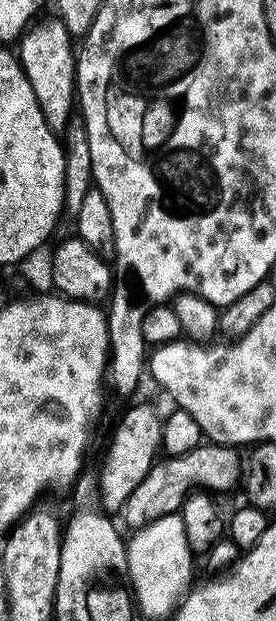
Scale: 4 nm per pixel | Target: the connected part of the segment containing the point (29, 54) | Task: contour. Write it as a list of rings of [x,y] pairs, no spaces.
[[[38,17],[21,34],[19,38],[19,61],[31,88],[35,92],[35,100],[39,100],[39,108],[43,112],[43,120],[55,132],[61,132],[74,121],[75,103],[77,102],[77,64],[75,61],[74,39],[61,23],[60,18]]]

